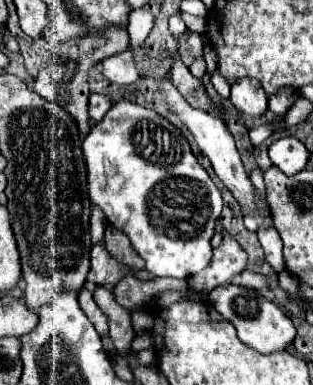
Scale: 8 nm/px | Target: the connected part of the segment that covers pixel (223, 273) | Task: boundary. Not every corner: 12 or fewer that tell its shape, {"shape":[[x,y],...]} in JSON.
{"shape":[[227,232],[207,270],[187,278],[197,292],[229,286],[245,250]]}

